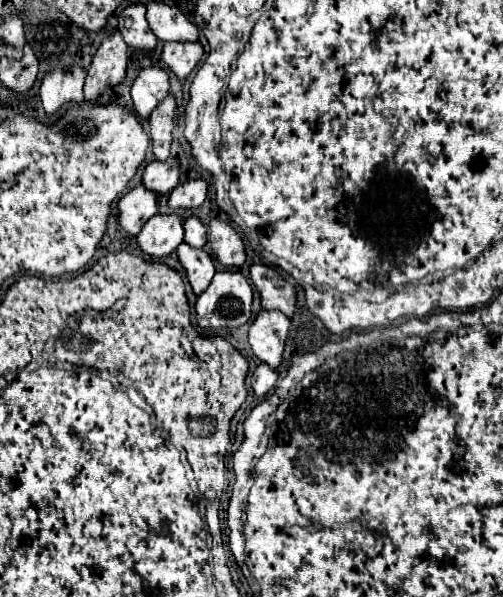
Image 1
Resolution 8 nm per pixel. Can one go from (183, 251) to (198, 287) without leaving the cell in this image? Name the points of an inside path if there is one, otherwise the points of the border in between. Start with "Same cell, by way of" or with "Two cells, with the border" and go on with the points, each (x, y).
Same cell, by way of (201, 272)

